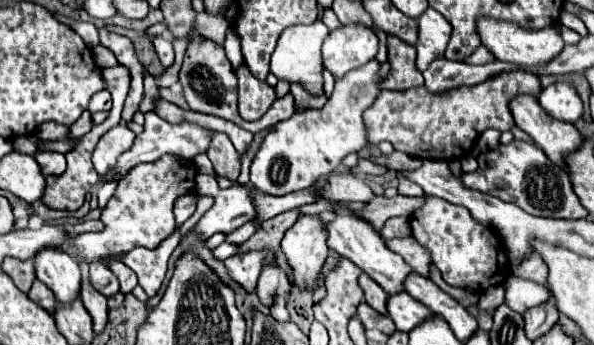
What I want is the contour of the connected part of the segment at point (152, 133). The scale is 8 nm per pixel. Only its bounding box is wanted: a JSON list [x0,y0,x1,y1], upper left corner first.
[102,112,210,180]

